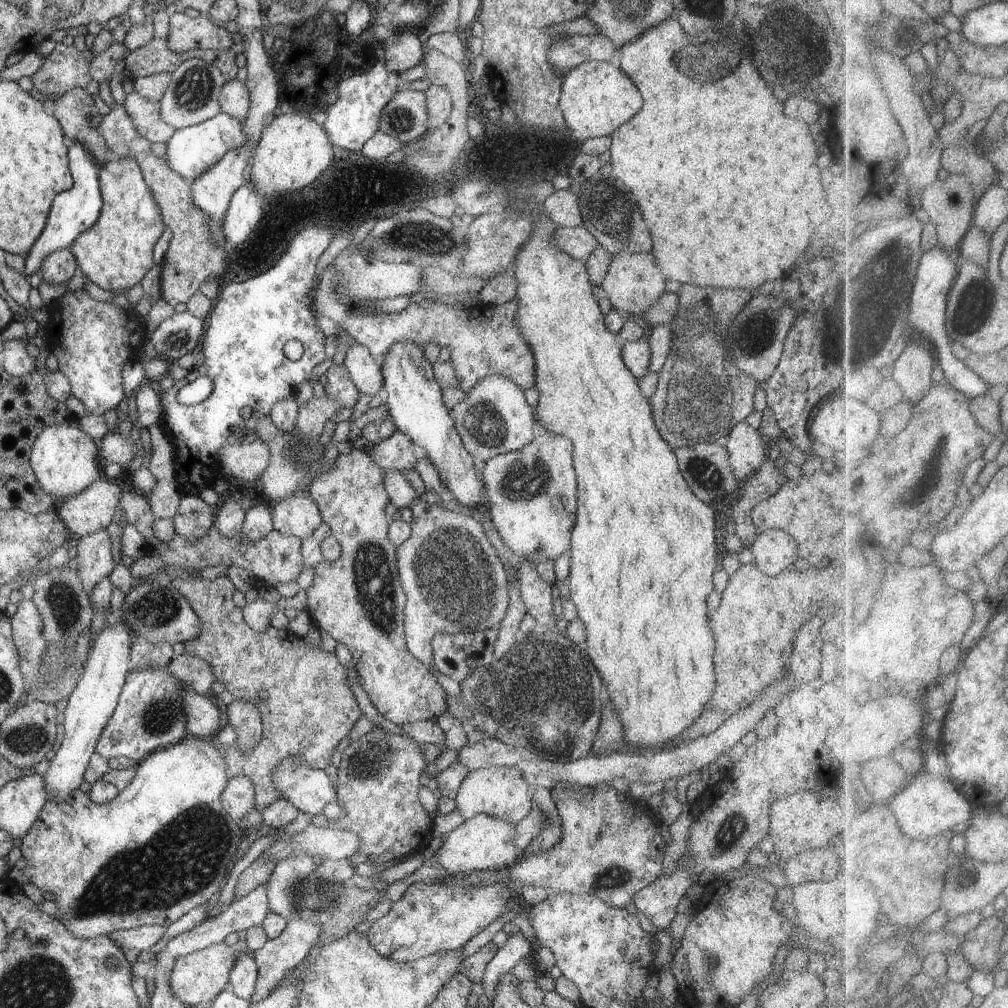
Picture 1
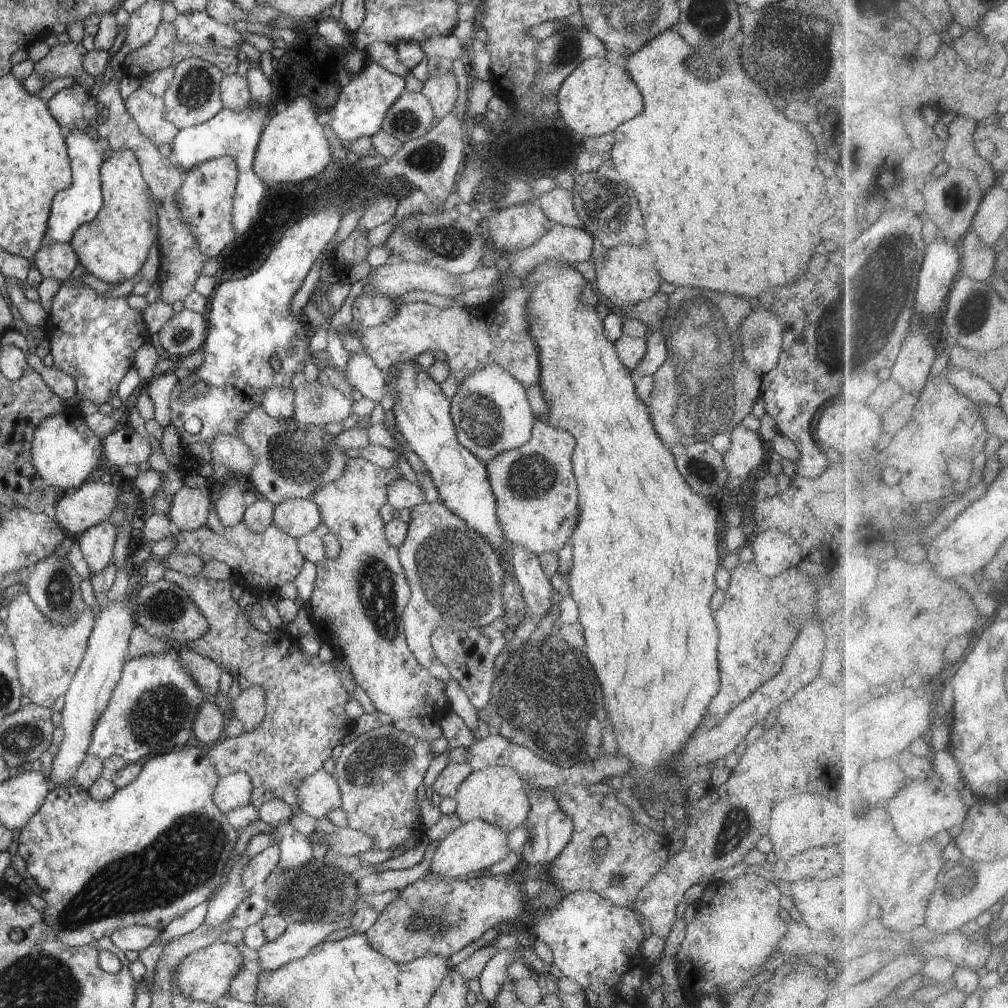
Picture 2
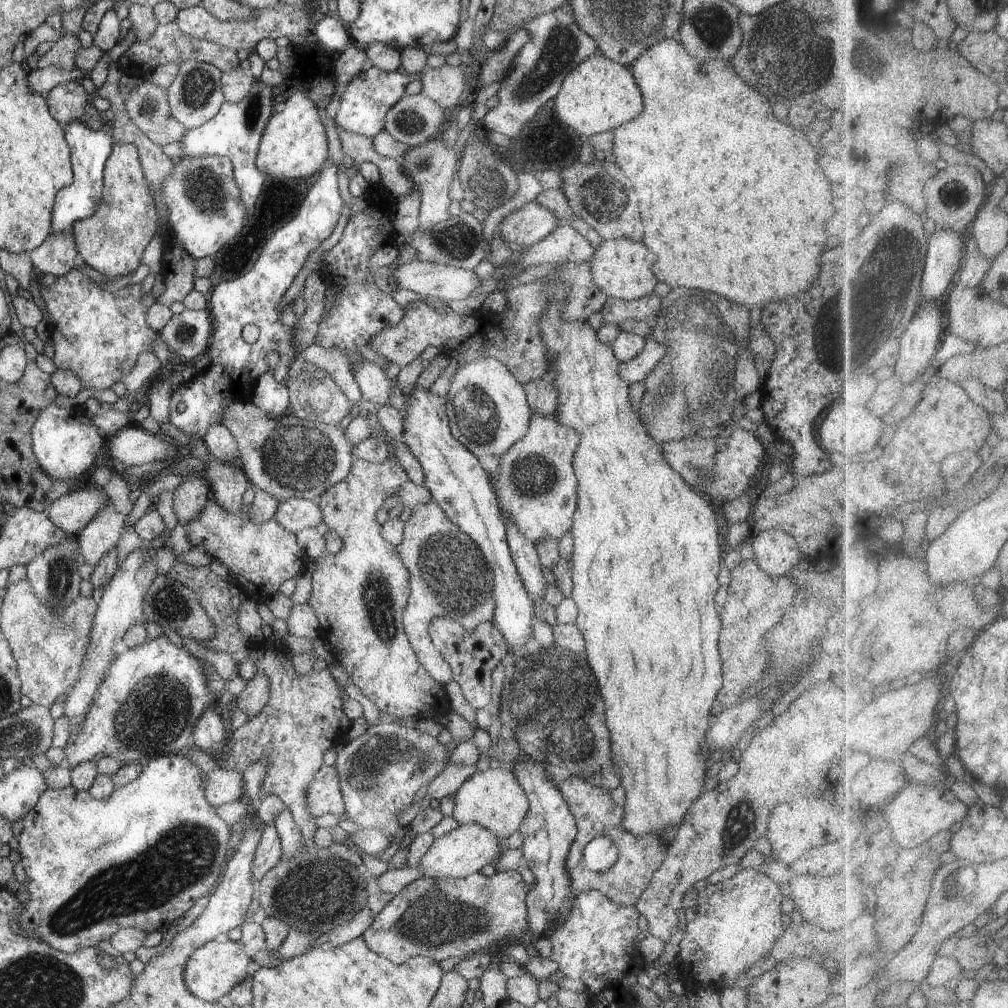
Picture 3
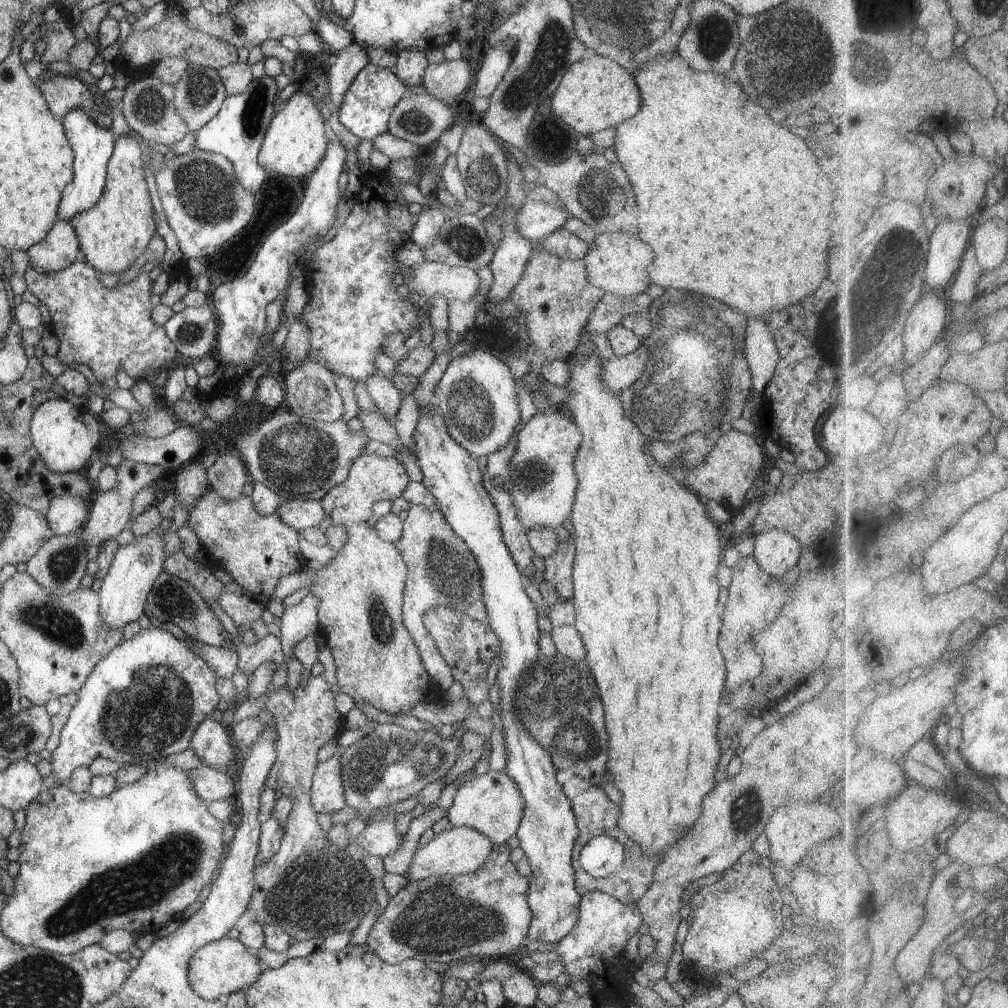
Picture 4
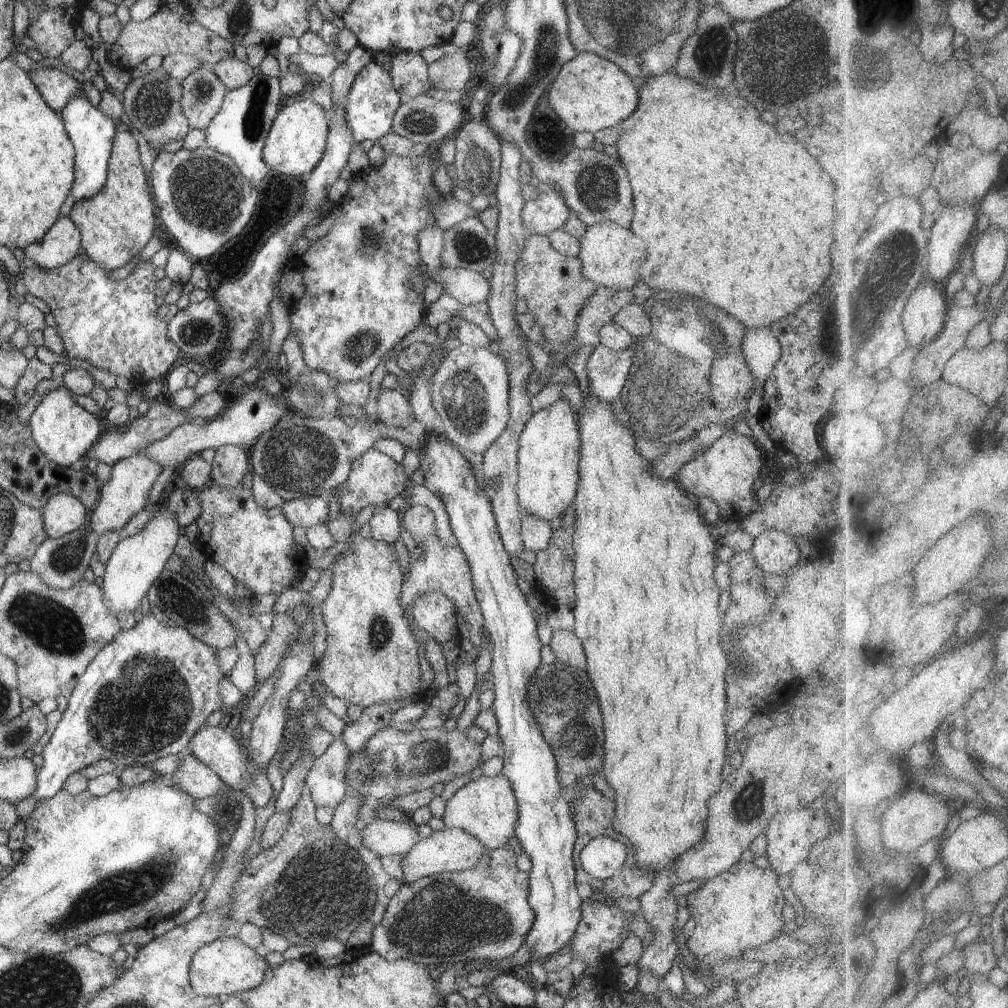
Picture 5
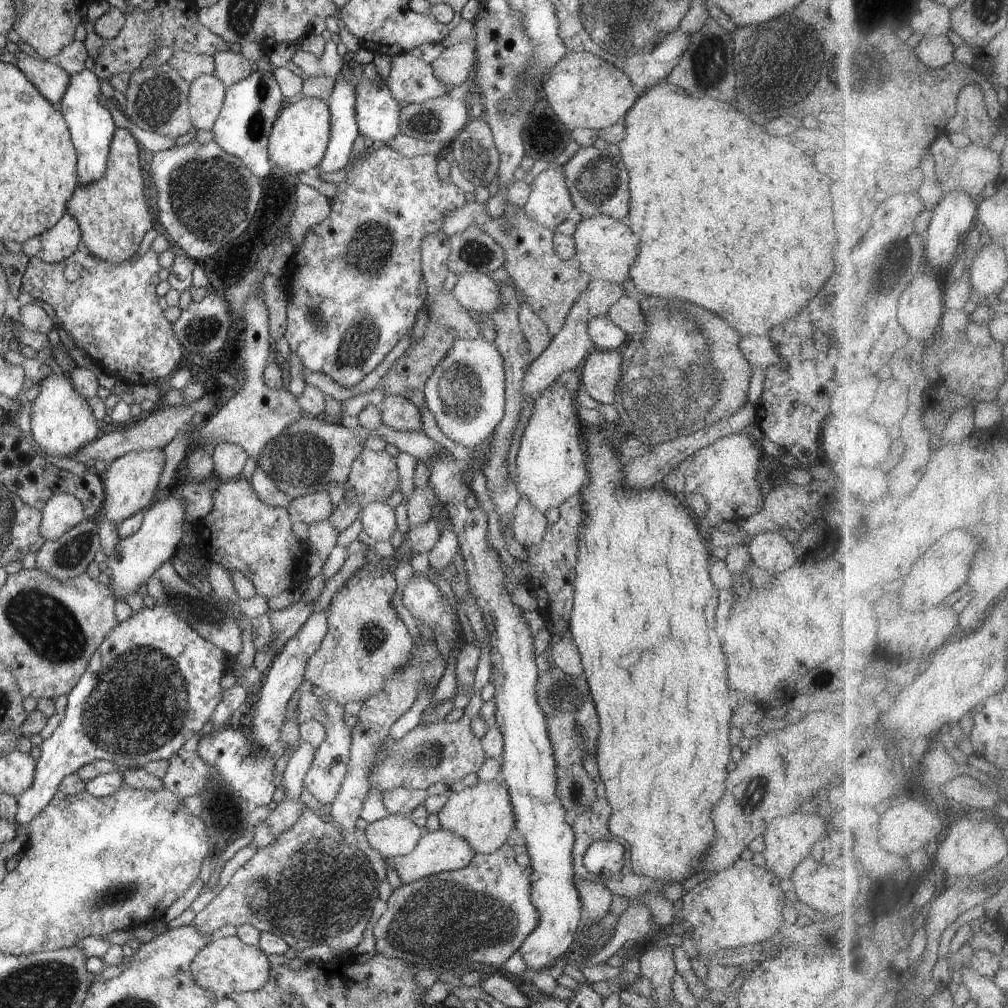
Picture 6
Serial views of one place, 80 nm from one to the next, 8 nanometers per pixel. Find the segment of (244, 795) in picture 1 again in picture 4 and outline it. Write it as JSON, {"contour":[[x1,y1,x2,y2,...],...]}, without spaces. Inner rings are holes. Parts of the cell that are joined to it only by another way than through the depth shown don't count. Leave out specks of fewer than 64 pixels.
{"contour":[[202,765,188,771,193,778,193,783,198,796,204,802,212,800,235,800,237,782,235,773,218,770,217,768]]}

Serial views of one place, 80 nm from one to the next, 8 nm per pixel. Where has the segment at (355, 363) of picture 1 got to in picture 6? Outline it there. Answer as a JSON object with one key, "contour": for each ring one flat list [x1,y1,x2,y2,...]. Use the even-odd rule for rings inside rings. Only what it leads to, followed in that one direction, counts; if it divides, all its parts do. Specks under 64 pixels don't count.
{"contour":[[386,395,379,407,384,425,399,431,420,430,421,416,418,408,400,395]]}

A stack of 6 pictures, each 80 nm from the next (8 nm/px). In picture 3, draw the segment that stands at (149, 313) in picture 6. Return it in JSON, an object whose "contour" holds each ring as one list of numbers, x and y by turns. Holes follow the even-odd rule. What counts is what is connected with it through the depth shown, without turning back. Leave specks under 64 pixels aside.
{"contour":[[76,268,56,278,55,284,49,287,42,286,41,277,36,274,33,280,40,284,41,296,50,314,48,336,54,345,51,360,56,368,75,374,83,389,111,389,134,368,138,355,152,351,154,340,161,338,146,322,147,307,141,302,145,293,140,283,110,293]]}

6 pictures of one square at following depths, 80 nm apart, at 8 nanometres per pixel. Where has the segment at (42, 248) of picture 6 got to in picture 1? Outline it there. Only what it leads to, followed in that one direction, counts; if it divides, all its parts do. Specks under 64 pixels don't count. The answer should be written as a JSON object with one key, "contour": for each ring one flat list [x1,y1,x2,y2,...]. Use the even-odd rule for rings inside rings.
{"contour":[[68,247,49,254,46,260,43,260,40,268,39,274,44,282,62,286,76,274,78,265,70,247]]}

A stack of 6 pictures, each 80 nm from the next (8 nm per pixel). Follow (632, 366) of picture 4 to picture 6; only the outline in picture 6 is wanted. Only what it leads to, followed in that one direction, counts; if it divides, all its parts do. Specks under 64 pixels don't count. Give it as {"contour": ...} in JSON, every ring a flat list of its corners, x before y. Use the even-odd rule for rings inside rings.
{"contour":[[594,349,578,370,580,389,585,390,602,407,606,404,614,404,616,386,622,374,622,363,621,349,615,351]]}

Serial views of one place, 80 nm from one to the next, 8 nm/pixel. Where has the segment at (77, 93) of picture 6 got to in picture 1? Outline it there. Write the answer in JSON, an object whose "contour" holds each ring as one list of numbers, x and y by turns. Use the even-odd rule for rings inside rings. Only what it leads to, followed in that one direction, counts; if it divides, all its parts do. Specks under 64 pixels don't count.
{"contour":[[69,143,69,171,73,178,72,188,53,198,42,234,34,241,25,258,22,274,29,278,39,272,43,260,54,251,68,248,75,240,97,222,103,200,99,189,100,166,80,143]]}

